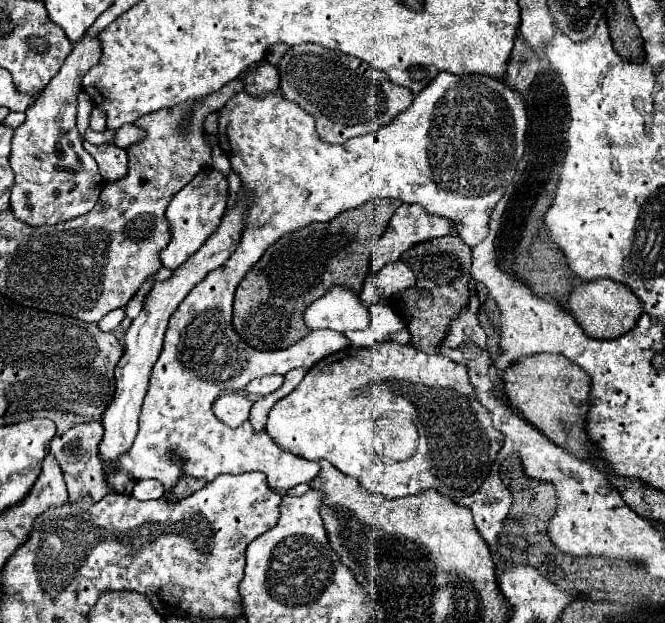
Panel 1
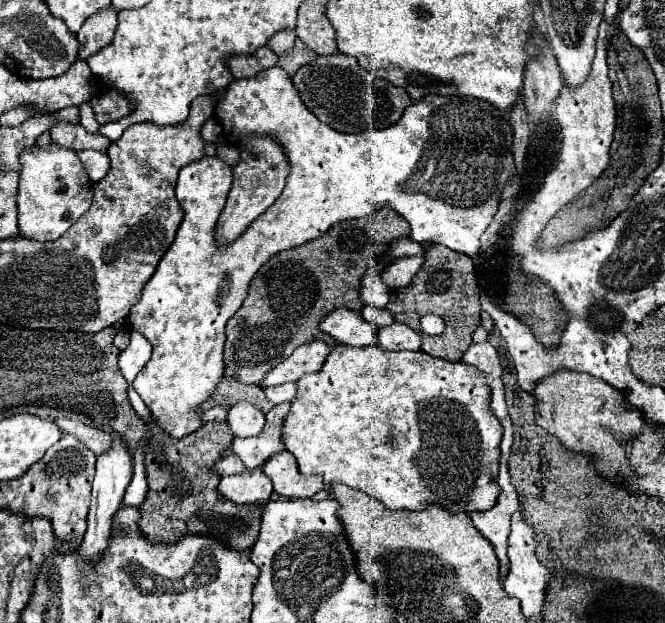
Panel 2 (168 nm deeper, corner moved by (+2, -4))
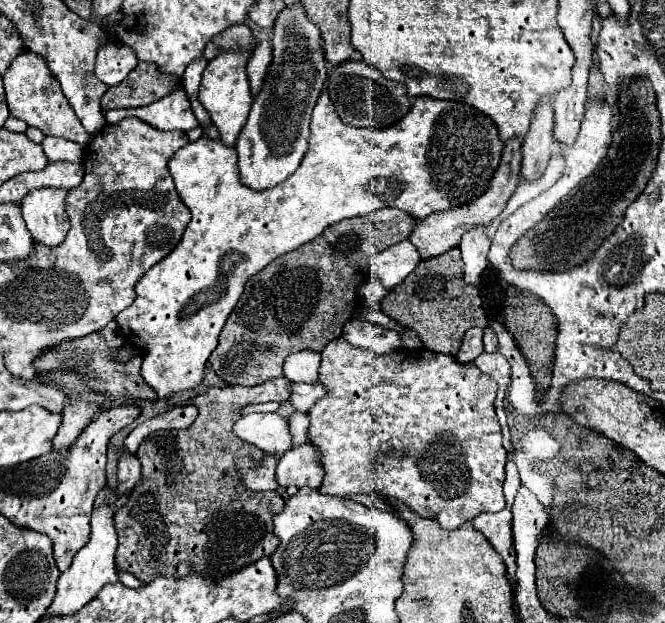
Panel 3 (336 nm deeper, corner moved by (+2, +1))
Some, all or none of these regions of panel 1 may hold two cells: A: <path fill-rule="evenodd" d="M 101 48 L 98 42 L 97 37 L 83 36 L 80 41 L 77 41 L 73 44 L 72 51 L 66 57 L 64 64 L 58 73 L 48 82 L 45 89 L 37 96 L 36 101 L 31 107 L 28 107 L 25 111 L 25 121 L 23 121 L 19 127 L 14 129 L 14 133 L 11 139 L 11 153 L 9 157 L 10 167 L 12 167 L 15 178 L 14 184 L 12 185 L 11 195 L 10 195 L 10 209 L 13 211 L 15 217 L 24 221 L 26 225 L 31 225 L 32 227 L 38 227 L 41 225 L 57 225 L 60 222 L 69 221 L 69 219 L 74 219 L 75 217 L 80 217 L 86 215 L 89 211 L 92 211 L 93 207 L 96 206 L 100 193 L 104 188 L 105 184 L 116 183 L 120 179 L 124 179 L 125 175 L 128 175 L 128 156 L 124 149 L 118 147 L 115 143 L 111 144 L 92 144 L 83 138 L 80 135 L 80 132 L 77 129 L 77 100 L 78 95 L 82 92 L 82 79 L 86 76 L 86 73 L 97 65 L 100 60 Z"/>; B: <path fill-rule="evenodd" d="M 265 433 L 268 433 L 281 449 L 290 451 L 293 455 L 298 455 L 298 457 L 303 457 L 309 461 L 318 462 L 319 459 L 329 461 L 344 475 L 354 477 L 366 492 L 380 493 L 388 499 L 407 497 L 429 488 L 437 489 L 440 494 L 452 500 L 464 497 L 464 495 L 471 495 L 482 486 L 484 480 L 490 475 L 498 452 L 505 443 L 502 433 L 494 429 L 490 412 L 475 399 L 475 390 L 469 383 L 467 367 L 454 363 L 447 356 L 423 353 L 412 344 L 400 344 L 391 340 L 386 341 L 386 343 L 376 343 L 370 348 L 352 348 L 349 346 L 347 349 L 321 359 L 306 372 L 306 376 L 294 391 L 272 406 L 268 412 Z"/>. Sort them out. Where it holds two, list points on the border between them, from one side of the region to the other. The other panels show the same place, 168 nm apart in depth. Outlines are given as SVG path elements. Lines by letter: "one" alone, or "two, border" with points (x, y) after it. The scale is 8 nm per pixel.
A: two, border (83, 140), (83, 148), (94, 159), (99, 175), (105, 183)
B: one

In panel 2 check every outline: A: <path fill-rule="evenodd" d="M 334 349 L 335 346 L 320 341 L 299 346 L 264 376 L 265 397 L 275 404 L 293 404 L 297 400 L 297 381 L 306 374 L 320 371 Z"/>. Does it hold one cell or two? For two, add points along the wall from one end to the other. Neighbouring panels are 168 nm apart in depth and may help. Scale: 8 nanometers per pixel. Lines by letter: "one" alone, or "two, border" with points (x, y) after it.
A: two, border (296, 382), (289, 381), (263, 387)

